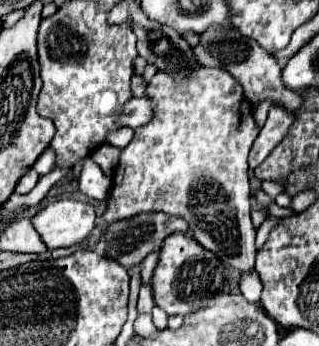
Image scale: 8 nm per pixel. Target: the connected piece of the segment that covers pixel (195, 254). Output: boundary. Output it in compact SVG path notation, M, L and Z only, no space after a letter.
M175 232L171 238L165 240L161 246L159 264L153 272L153 298L155 304L165 310L169 316L179 314L187 316L197 312L199 308L207 306L225 286L225 264L209 250L201 248L201 244L183 232Z

